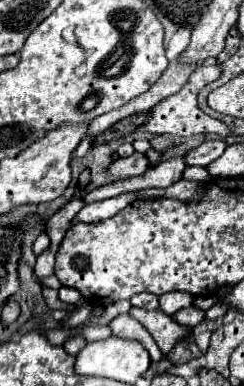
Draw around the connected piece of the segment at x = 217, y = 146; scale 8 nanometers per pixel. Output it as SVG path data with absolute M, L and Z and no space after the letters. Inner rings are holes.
M213 139L213 141L205 141L201 143L197 149L191 149L187 155L185 155L185 165L193 167L207 167L211 161L215 161L217 157L223 155L225 151L225 141L219 141L219 139Z

